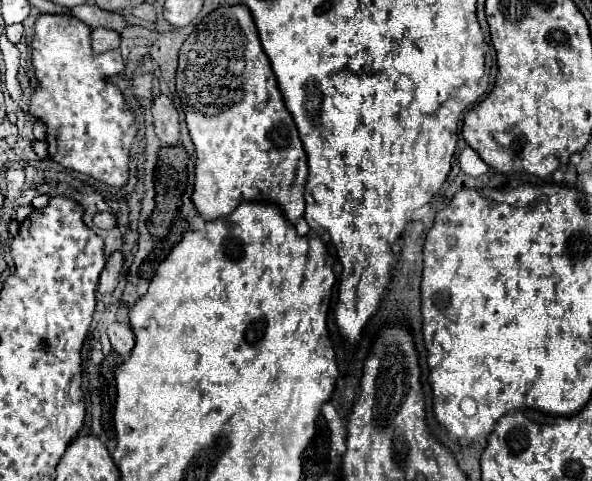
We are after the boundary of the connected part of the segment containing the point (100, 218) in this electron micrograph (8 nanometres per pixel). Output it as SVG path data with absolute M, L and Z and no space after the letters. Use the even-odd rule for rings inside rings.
M101 211L101 213L95 213L93 223L95 223L99 229L111 229L111 227L115 227L115 217L113 217L111 213Z

